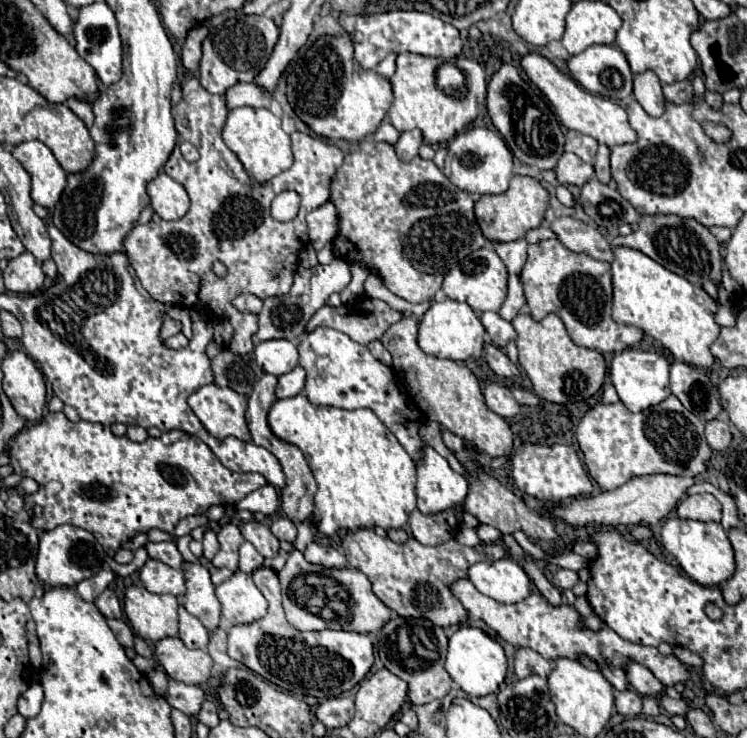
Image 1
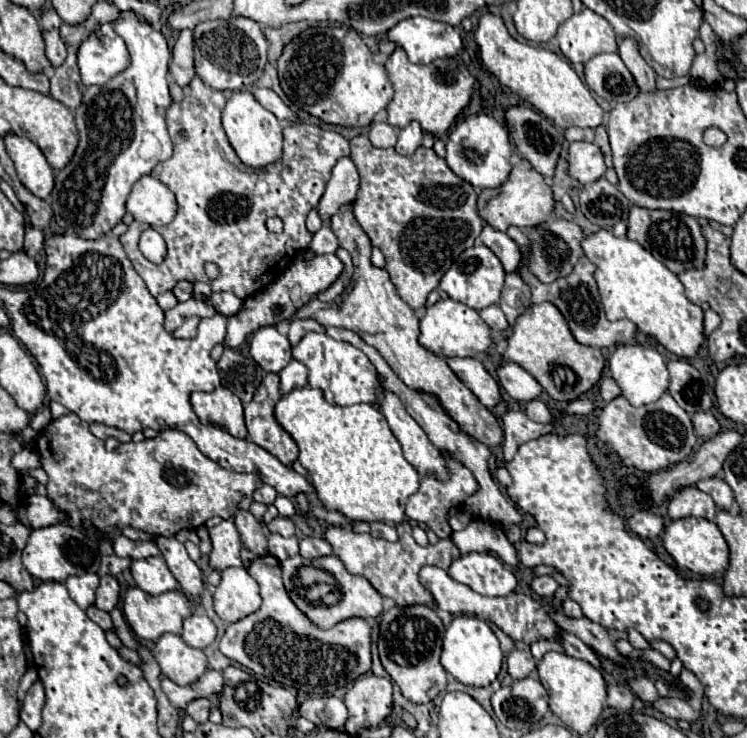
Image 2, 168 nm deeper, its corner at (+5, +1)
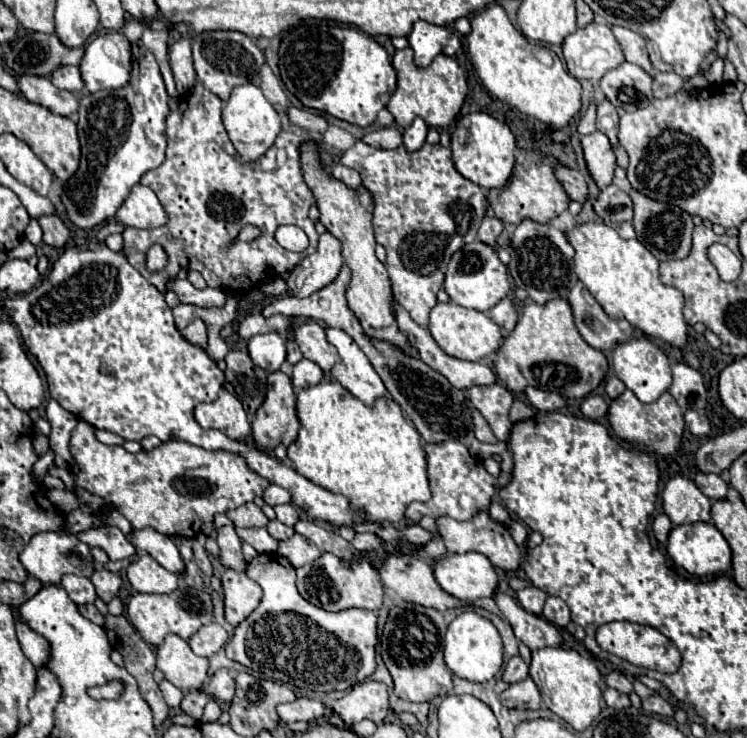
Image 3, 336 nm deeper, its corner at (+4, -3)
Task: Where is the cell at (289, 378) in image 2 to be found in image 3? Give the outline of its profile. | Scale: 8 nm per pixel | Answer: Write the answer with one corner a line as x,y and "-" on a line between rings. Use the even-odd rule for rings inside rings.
301,360
291,368
291,382
295,388
307,388
307,386
315,386
319,384
319,380
323,380
323,372
321,368
311,362
311,360

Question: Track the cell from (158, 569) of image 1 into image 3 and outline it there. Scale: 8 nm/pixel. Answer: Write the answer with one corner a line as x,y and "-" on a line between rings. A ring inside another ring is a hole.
143,554
127,568
127,578
137,592
145,594
169,594
177,588
177,574
171,574
157,564
155,558

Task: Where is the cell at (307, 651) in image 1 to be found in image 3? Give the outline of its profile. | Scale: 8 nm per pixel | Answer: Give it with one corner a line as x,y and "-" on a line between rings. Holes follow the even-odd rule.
259,554
247,566
247,576
263,588
261,604
245,618
233,638
225,644
225,654
253,672
263,674
269,680
281,680
301,690
311,692
333,692
347,690
353,684
365,680
375,672
375,644
377,644
377,614
361,608
349,608
343,612
327,612
307,604
295,588
295,570
287,558
279,554

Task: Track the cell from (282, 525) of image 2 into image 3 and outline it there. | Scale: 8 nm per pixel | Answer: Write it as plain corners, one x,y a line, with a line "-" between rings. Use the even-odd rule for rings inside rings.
271,520
271,522
267,524
267,530
269,530
269,534
271,534
275,540
289,540
289,538
295,534
293,528
281,524
279,520

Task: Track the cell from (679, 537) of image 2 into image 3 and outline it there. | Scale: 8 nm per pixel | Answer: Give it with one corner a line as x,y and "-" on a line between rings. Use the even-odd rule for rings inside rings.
695,522
685,526
673,526
667,540
667,554
673,558
673,562
681,568
685,568
689,574
705,576
705,574
721,574
731,568
731,548
723,534
715,528
715,524
707,522

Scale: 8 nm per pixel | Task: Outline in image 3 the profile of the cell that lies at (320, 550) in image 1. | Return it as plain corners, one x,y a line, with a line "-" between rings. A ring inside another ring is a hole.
295,534
291,540
279,542
277,554
285,556
293,566
303,566
303,564
313,564
321,556
321,550
309,538

